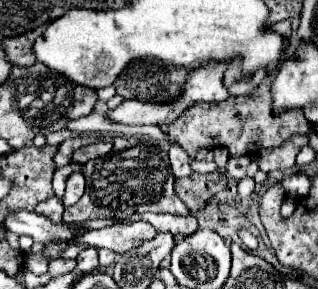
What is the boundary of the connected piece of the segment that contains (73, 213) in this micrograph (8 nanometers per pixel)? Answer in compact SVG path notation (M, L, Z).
M112 138L112 150L102 156L86 162L84 166L84 178L86 178L86 192L84 196L74 204L64 210L64 222L86 222L94 218L126 218L126 214L144 214L144 212L154 212L154 214L178 214L186 216L190 214L186 204L174 194L174 176L172 168L168 164L168 142L152 144L148 140L138 140L138 138Z

